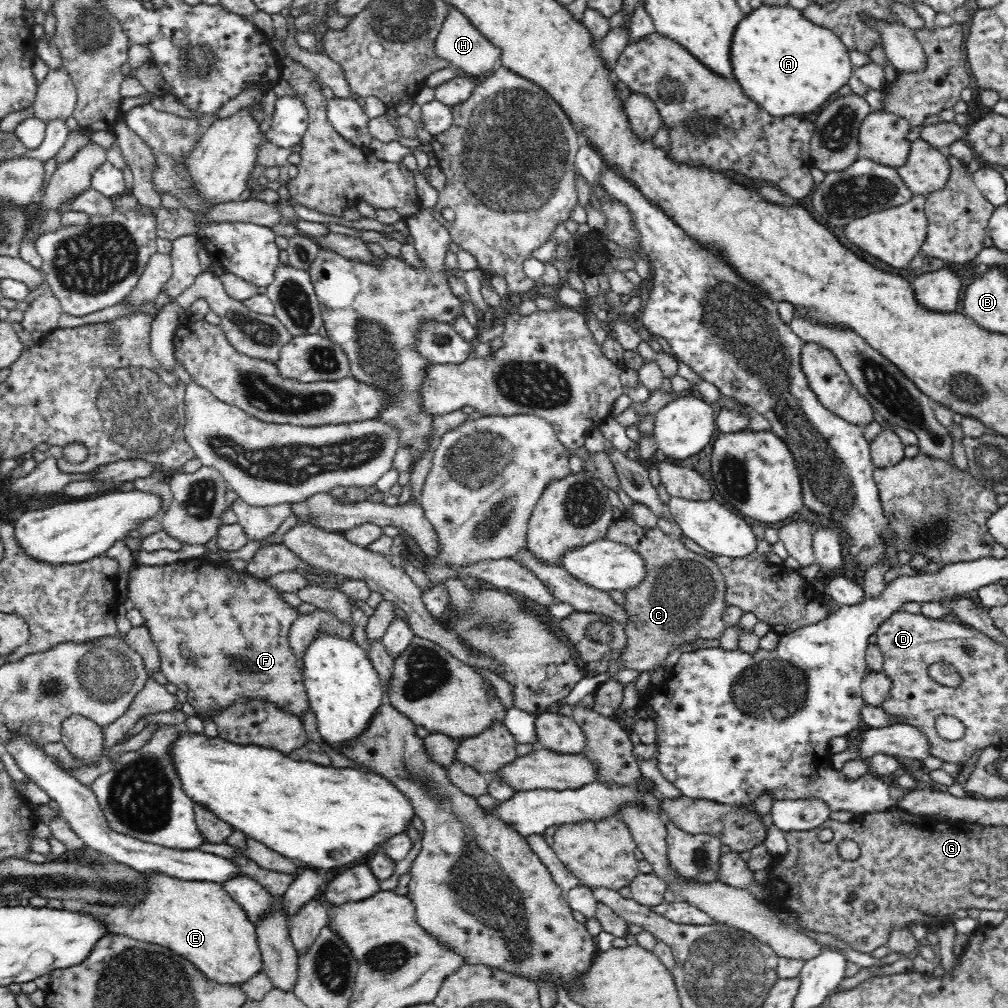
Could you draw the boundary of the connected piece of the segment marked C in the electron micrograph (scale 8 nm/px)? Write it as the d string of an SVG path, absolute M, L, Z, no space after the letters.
M620 518L608 526L606 539L616 543L628 545L636 551L646 563L646 578L630 590L624 590L624 611L628 612L628 624L625 625L627 642L626 648L616 666L623 669L636 670L638 673L652 671L658 668L668 654L677 649L679 645L694 642L694 640L720 639L726 624L723 621L723 610L726 608L725 577L719 566L704 555L686 549L680 541L682 535L675 531L670 534L663 533L658 527L642 528L632 519Z

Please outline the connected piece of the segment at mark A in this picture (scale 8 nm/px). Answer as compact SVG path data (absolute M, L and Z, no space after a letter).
M761 3L754 12L744 14L736 24L730 46L732 74L744 92L772 116L816 116L824 102L830 102L852 76L852 62L847 46L832 30L810 22L799 9L786 4L768 6Z

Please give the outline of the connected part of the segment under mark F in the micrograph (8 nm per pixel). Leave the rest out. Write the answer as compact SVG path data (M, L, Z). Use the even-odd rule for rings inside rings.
M194 557L193 559L182 559L173 563L164 565L138 565L131 567L127 580L127 590L129 598L135 604L145 620L145 625L152 635L152 641L155 648L160 654L160 669L162 674L168 679L168 683L172 683L179 690L187 694L187 701L196 710L204 723L209 723L212 716L220 710L230 708L232 704L236 704L236 699L240 697L250 697L250 699L266 699L269 705L274 705L285 712L292 712L295 716L301 718L310 709L309 698L307 697L306 688L303 684L303 676L300 674L301 663L298 657L292 653L288 637L291 624L299 617L296 607L290 607L288 603L282 601L279 590L272 588L267 579L260 579L252 576L247 571L236 571L227 564L210 561L203 557Z

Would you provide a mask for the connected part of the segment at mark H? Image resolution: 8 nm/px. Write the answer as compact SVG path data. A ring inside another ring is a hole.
M448 8L444 24L434 42L434 52L441 59L447 60L459 72L474 79L482 79L498 66L501 66L501 50L491 43L457 8Z

